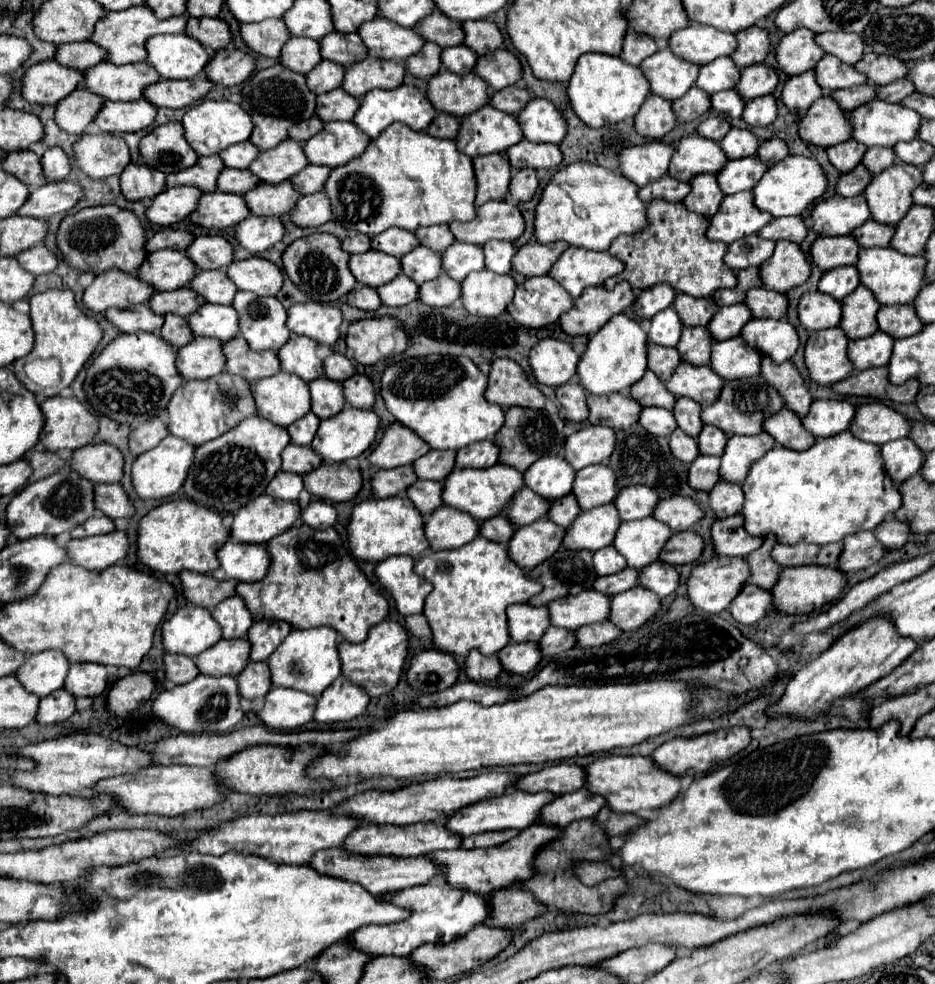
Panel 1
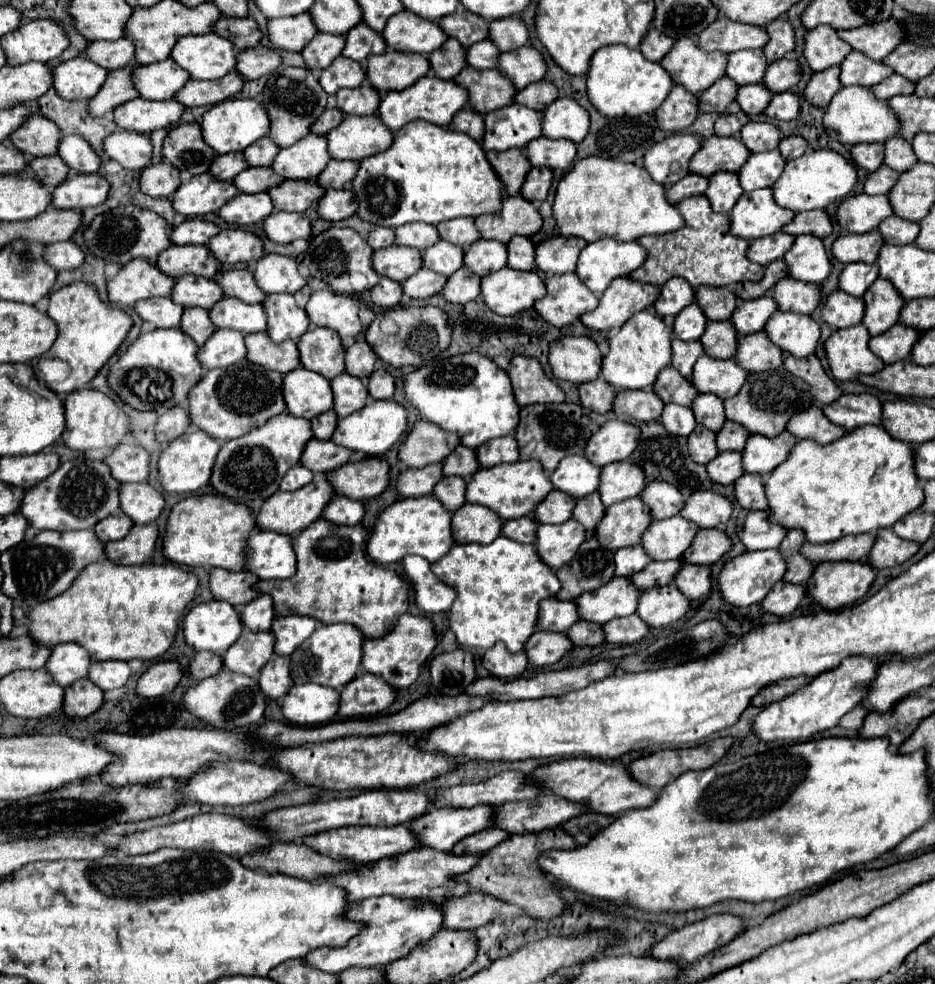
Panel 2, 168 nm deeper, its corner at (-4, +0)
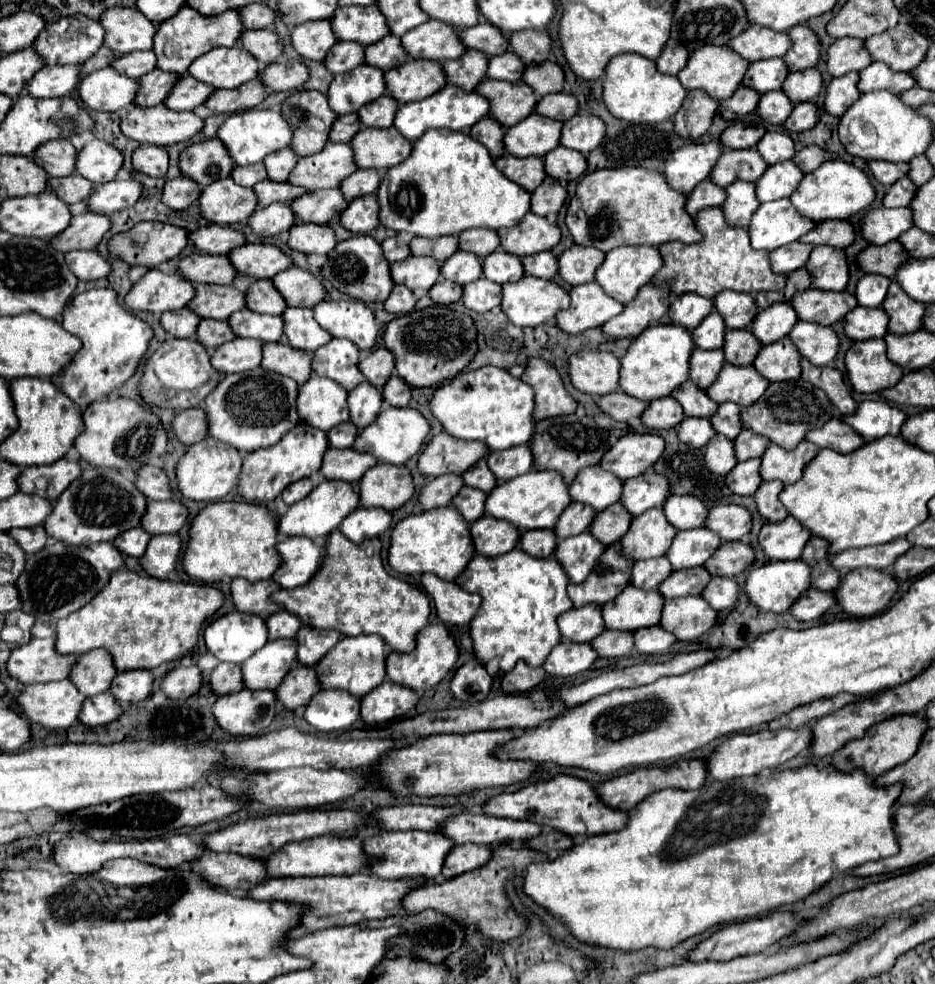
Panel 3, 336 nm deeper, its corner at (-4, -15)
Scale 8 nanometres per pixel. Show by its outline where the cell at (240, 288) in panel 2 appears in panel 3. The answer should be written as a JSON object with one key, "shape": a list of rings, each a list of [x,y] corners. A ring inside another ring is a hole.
{"shape":[[[259,279],[247,293],[247,307],[255,313],[281,315],[287,309],[287,303],[283,295],[279,295],[271,279]]]}

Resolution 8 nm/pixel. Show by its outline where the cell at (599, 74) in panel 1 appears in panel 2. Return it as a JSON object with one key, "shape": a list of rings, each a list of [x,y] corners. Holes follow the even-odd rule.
{"shape":[[[613,44],[599,48],[587,72],[587,96],[589,102],[603,112],[603,116],[639,116],[643,112],[655,112],[673,88],[671,76],[657,62],[643,58],[639,50]]]}

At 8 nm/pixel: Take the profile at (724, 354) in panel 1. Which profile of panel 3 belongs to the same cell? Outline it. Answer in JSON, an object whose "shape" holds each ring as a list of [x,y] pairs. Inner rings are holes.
{"shape":[[[789,337],[763,345],[753,367],[769,381],[789,381],[801,377],[801,355]]]}

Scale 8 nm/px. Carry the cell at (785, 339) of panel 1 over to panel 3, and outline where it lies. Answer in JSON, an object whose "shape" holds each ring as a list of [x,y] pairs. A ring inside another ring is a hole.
{"shape":[[[799,321],[789,337],[797,345],[801,357],[813,365],[829,365],[839,351],[839,337],[833,327]]]}

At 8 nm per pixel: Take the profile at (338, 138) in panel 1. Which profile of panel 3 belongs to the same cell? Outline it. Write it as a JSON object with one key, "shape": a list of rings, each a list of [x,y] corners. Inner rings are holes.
{"shape":[[[363,127],[351,141],[359,169],[389,169],[411,155],[413,143],[403,139],[395,127],[369,129]]]}

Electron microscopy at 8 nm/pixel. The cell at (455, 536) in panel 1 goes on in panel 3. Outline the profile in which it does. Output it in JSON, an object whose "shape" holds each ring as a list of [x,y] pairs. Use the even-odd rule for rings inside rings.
{"shape":[[[489,515],[471,523],[471,535],[475,543],[475,551],[485,557],[497,557],[509,553],[519,545],[521,533],[511,527],[511,523],[503,523],[501,519],[491,519]]]}

